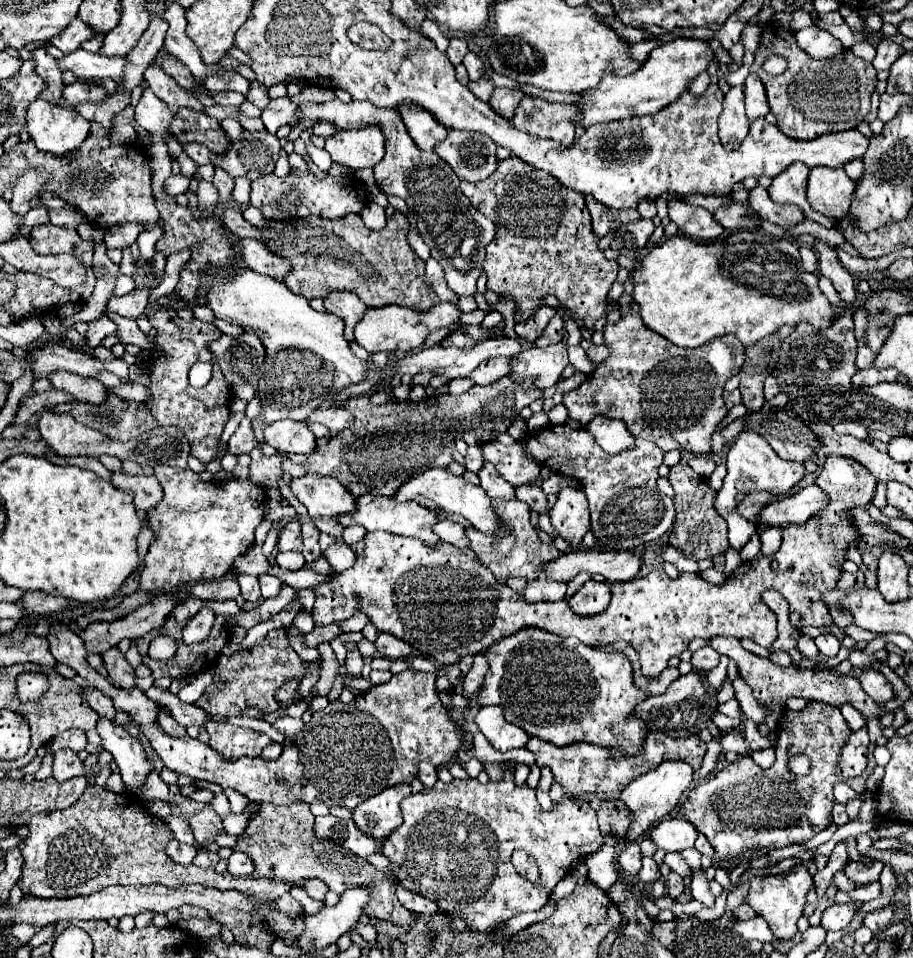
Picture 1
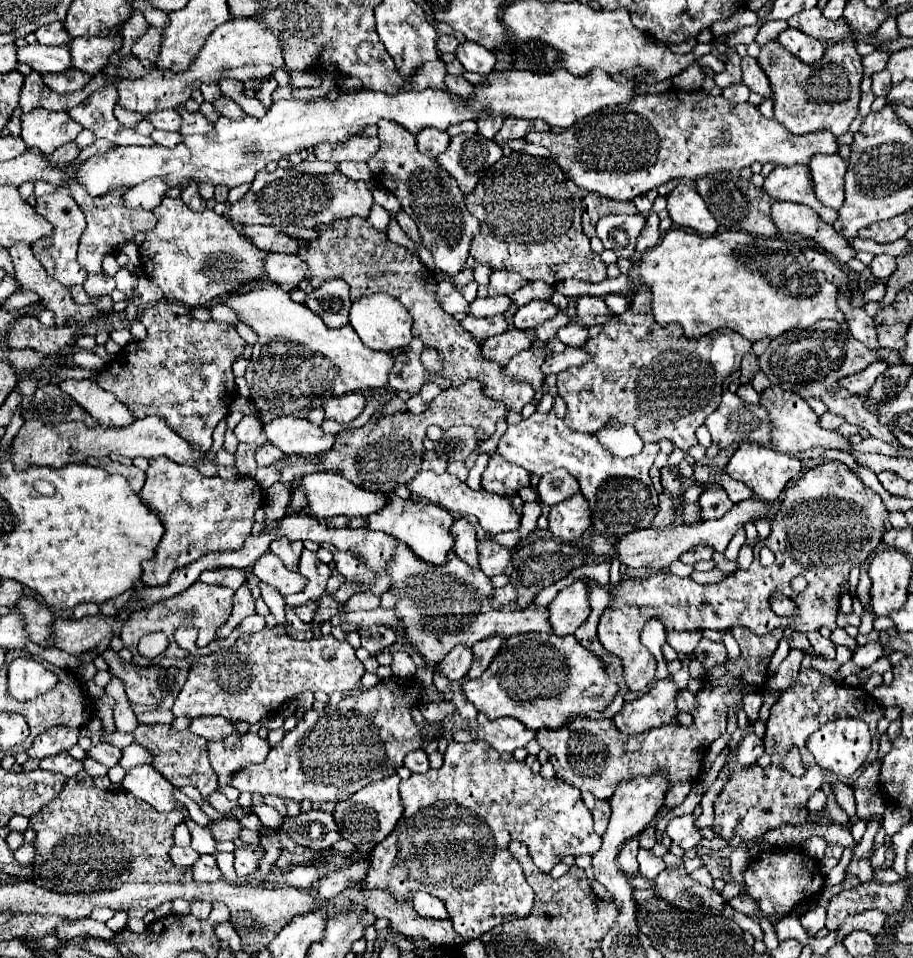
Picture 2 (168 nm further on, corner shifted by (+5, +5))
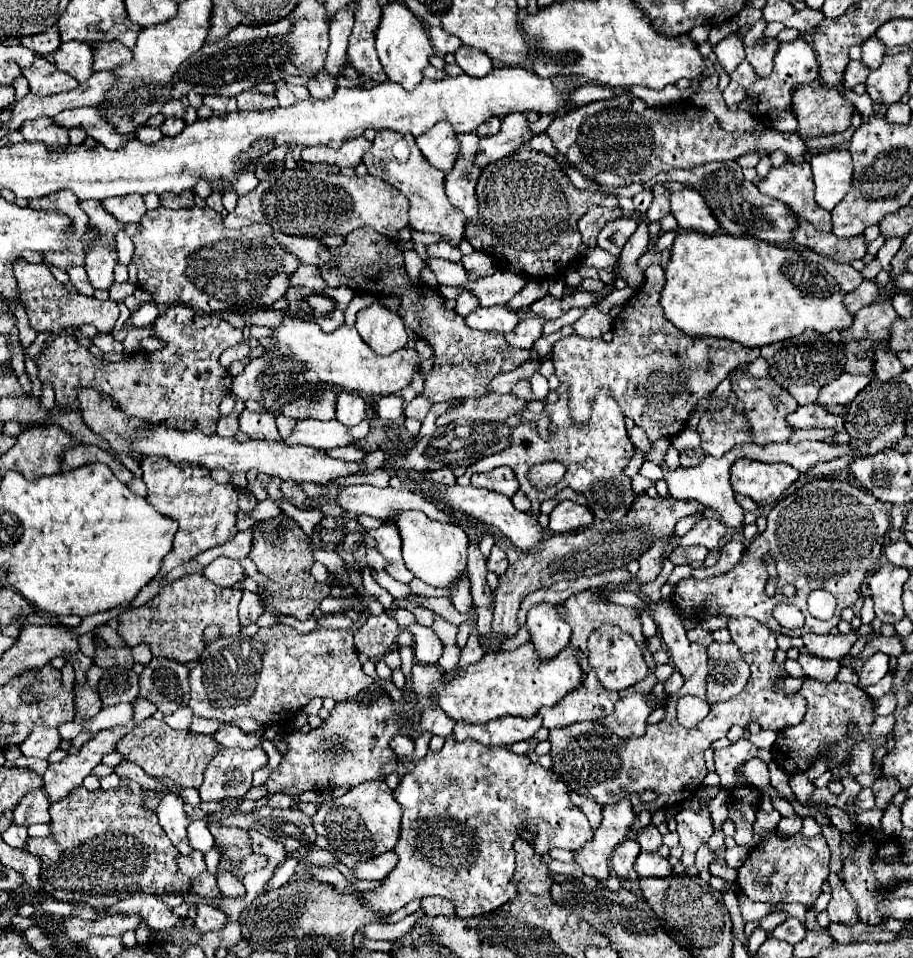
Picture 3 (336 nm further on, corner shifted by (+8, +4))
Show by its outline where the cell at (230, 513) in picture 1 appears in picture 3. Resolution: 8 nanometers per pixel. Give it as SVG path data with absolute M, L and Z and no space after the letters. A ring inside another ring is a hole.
M144 457L142 461L144 483L148 487L146 499L164 515L176 519L180 523L178 533L174 535L174 547L166 555L160 573L168 573L174 567L192 561L198 553L208 551L216 545L226 543L236 529L236 513L238 513L238 491L232 485L216 483L210 477L210 469L172 463L166 457Z

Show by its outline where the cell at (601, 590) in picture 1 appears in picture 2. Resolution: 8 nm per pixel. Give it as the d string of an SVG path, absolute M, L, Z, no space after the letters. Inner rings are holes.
M575 580L549 604L549 620L557 636L573 634L589 614L589 586L585 580Z

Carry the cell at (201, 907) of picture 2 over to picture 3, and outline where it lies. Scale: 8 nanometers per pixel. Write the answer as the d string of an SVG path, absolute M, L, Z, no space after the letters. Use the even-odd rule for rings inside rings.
M202 903L198 905L198 917L196 917L196 927L200 931L220 931L228 925L228 915L222 913L220 909L216 909L214 905L208 905L208 903Z

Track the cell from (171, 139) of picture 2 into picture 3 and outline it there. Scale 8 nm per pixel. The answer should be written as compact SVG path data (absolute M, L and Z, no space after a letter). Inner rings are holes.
M148 125L142 127L142 129L138 129L136 135L144 143L158 143L162 139L162 131L160 129L154 129L154 127L148 127Z

